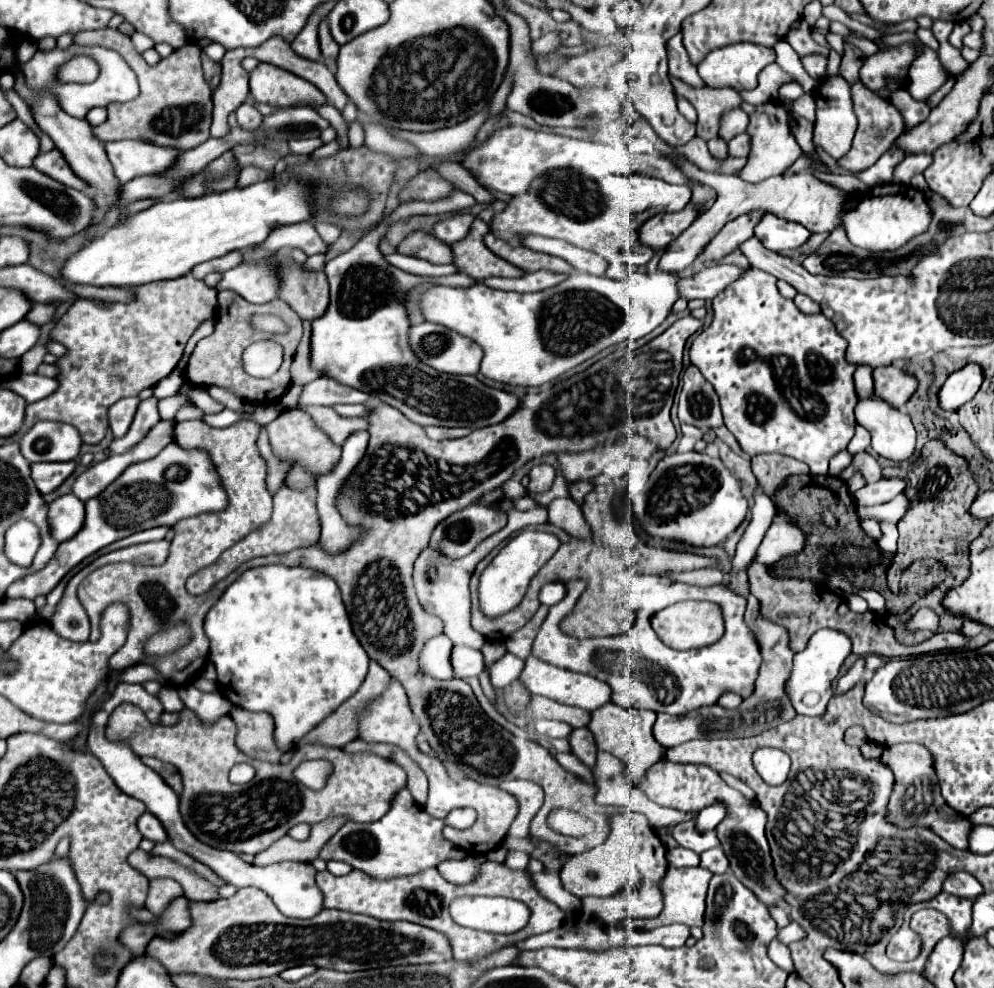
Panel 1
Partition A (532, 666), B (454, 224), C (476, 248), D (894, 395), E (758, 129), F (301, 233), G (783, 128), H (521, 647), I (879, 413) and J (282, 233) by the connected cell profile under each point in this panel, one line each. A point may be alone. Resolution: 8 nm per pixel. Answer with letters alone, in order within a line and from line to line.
A
B
C
D
E G
F J
H
I

